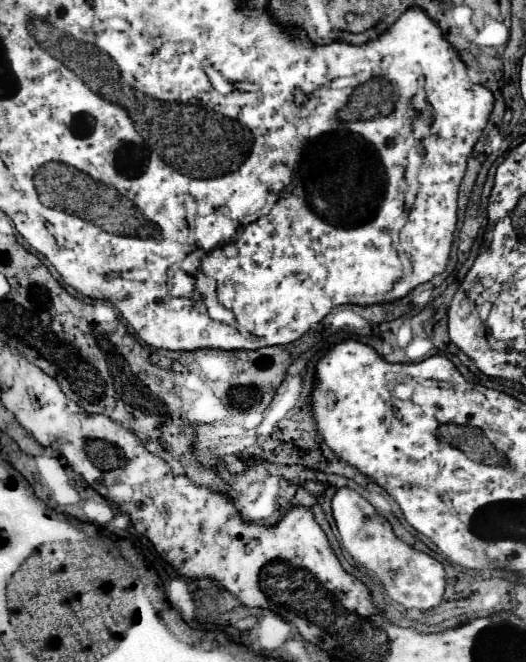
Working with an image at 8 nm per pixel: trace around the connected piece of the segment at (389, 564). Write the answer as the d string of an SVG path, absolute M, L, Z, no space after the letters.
M349 487L339 489L333 497L333 515L341 535L341 543L347 549L347 553L365 569L377 575L387 595L395 603L407 609L421 609L421 611L433 609L441 603L447 583L443 565L437 559L433 561L431 555L417 551L411 545L403 543L399 537L395 537L391 525L383 517L379 517L373 505L365 501L357 491Z

